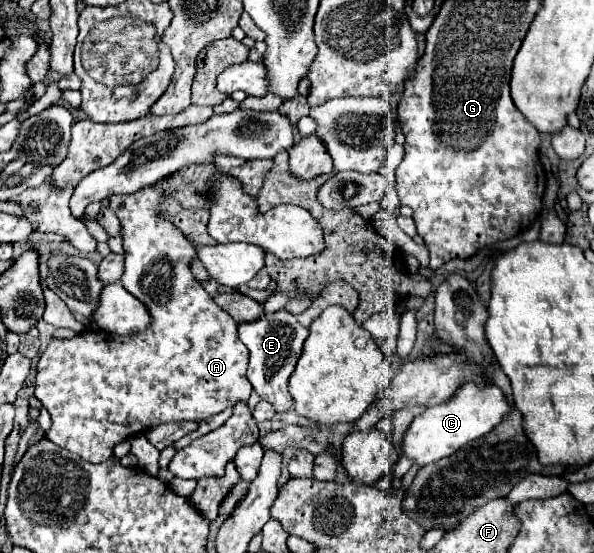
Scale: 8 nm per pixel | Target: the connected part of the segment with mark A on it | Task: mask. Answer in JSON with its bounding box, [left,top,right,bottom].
[34,185,252,463]

